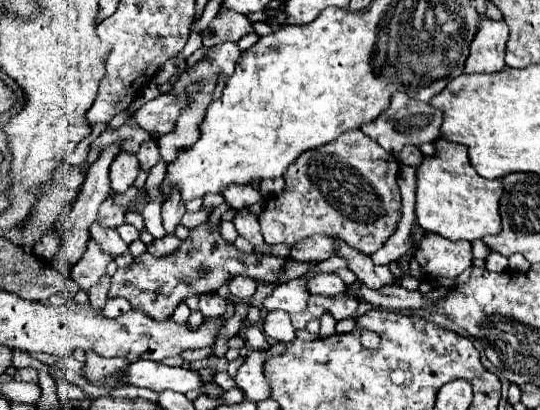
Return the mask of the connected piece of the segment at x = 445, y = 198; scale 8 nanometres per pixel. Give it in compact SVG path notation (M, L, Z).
M444 138L434 142L436 156L426 156L418 166L416 178L416 224L426 232L448 240L476 240L500 232L498 200L502 194L500 180L486 180L470 166L466 146L452 144Z

